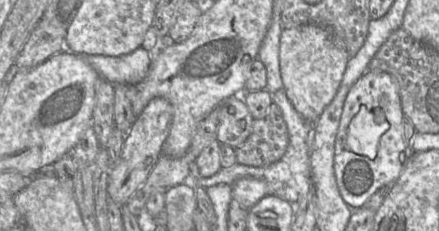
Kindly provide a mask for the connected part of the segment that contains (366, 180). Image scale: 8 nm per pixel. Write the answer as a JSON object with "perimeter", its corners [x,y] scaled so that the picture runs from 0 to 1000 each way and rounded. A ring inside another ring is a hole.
{"perimeter":[[[834,307],[800,377],[784,442],[761,645],[761,745],[777,853],[800,905],[818,905],[861,823],[893,805],[941,658],[923,619],[920,489],[902,338],[872,307]]]}

